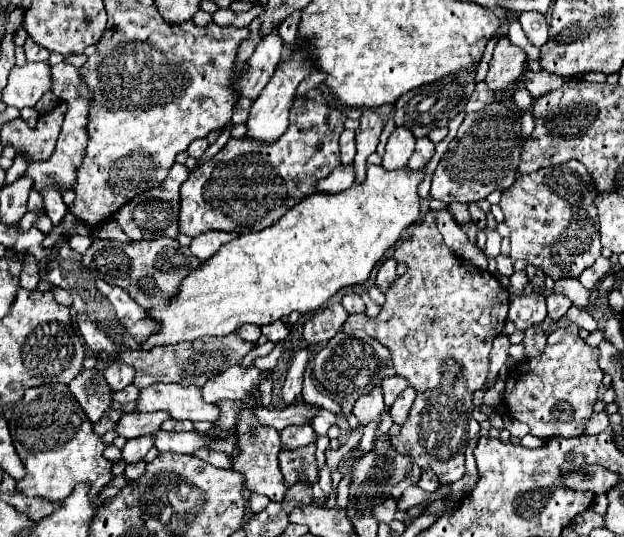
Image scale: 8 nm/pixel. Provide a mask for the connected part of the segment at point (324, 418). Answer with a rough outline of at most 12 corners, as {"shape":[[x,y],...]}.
{"shape":[[326,411],[318,413],[314,419],[316,435],[326,435],[334,423],[336,415]]}

